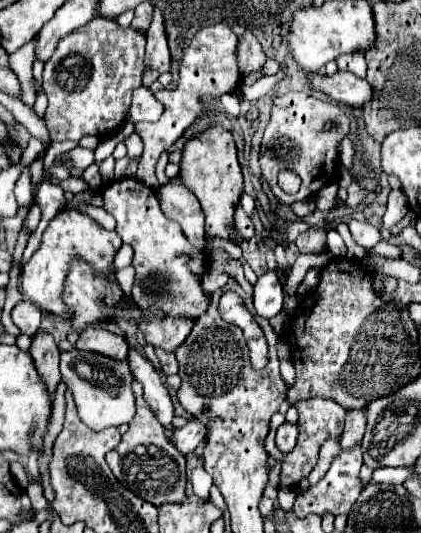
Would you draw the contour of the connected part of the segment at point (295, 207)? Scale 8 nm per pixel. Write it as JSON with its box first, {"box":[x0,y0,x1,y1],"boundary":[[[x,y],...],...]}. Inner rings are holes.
{"box":[290,200,316,218],"boundary":[[[306,200],[306,202],[294,202],[294,204],[290,204],[290,208],[292,208],[292,212],[294,212],[296,216],[300,216],[300,218],[304,218],[304,216],[308,216],[308,214],[312,214],[312,212],[316,210],[314,200]]]}

